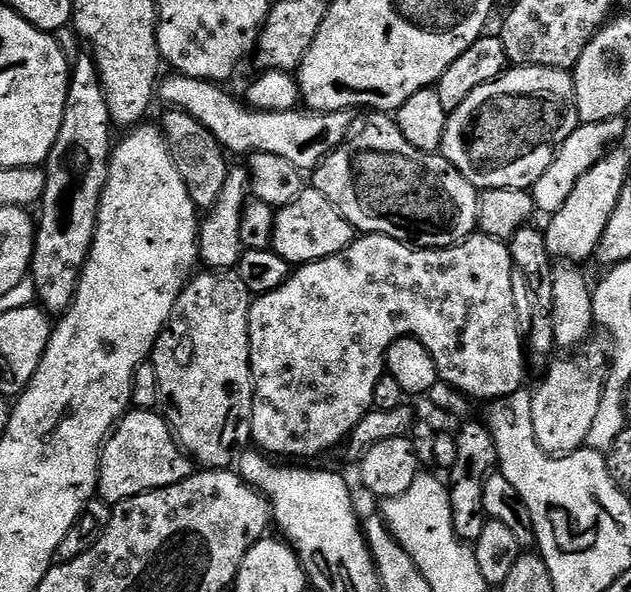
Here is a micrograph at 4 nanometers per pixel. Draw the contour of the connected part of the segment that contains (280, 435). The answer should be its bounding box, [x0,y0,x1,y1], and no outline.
[249,233,525,461]

